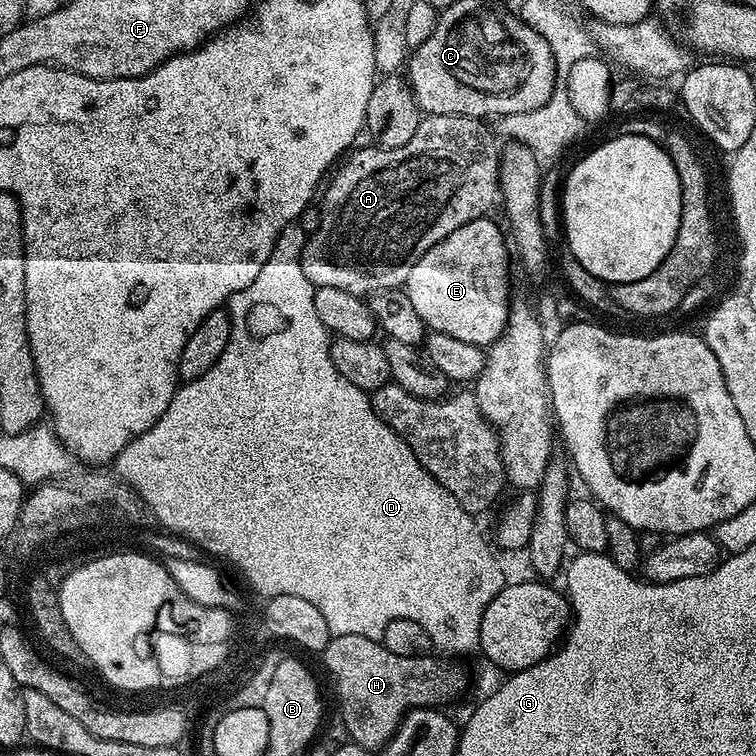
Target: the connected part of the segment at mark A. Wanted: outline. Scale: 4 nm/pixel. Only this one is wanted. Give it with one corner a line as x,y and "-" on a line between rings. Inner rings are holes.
425,115
406,146
371,146
362,149
353,160
345,159
344,169
327,181
328,189
327,184
323,189
321,225
305,239
300,255
300,265
309,282
316,288
335,286
365,298
384,288
399,288
407,285
412,267
439,240
466,222
487,217
492,203
498,200
498,180
484,171
497,148
491,130
484,124
487,123
483,119
474,116

